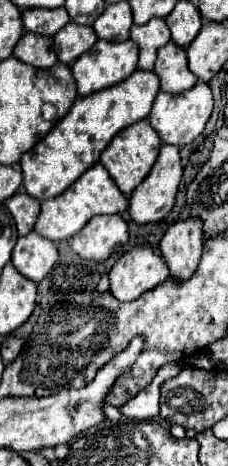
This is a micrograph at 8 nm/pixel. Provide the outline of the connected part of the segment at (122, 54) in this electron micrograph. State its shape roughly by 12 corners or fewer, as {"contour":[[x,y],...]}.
{"contour":[[98,40],[72,64],[78,94],[138,68],[132,40]]}

